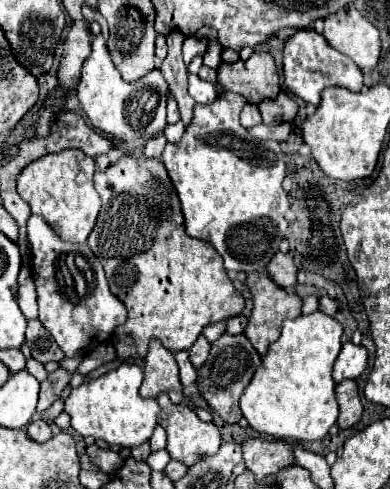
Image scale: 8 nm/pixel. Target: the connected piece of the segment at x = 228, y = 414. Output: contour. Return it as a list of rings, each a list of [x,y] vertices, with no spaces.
[[[223,334],[217,342],[211,344],[209,358],[205,360],[203,368],[197,370],[197,388],[199,394],[205,398],[205,402],[229,424],[235,424],[241,420],[241,410],[239,410],[239,396],[251,382],[251,376],[255,374],[257,366],[261,364],[261,356],[257,350],[251,346],[251,342],[245,338],[245,334],[231,336]]]

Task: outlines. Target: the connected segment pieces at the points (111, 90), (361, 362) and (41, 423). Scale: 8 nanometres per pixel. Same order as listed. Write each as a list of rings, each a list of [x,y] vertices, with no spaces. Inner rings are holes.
[[[101,36],[93,38],[91,42],[91,54],[83,62],[81,68],[81,80],[77,86],[77,98],[83,106],[83,112],[87,114],[93,128],[99,128],[101,132],[129,140],[129,138],[151,138],[167,126],[165,120],[165,102],[167,102],[167,82],[159,68],[153,68],[143,80],[125,82],[111,62],[109,50],[105,46],[105,40]]]
[[[345,342],[341,348],[335,368],[333,368],[333,380],[339,384],[343,378],[345,380],[355,380],[357,376],[363,374],[367,368],[367,350],[363,346],[355,346],[353,342]]]
[[[39,418],[27,426],[27,436],[35,442],[47,442],[51,438],[51,428],[47,426],[45,420]]]

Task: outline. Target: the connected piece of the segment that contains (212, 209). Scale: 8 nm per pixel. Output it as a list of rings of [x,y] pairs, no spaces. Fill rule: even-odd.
[[[223,94],[213,104],[197,104],[193,110],[193,122],[187,126],[181,142],[167,144],[161,156],[173,186],[177,188],[185,228],[191,238],[205,240],[213,244],[213,248],[221,254],[227,270],[243,270],[243,272],[259,272],[265,270],[267,262],[279,250],[279,242],[287,234],[289,222],[285,220],[285,212],[289,210],[289,198],[281,186],[285,178],[285,162],[281,160],[281,148],[273,140],[255,140],[241,126],[239,114],[245,106],[243,96],[239,94]]]

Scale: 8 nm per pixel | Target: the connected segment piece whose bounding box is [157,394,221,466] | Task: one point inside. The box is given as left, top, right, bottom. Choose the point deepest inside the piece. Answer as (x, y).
(188, 438)

